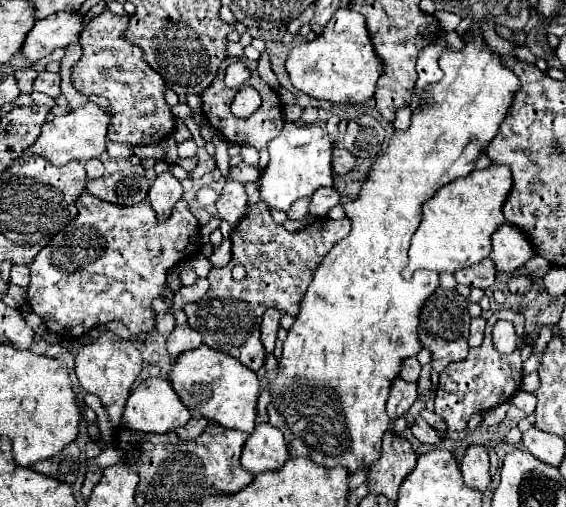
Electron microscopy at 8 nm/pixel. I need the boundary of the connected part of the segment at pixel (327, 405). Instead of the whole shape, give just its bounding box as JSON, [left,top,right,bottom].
[268,24,520,474]

